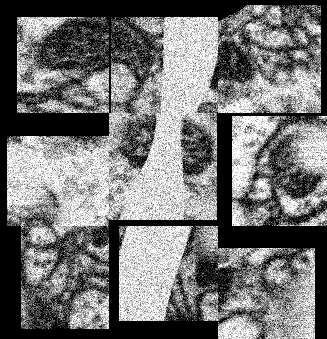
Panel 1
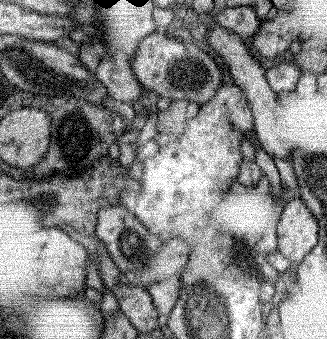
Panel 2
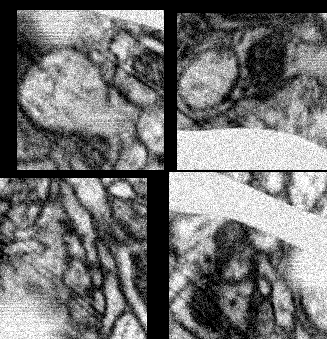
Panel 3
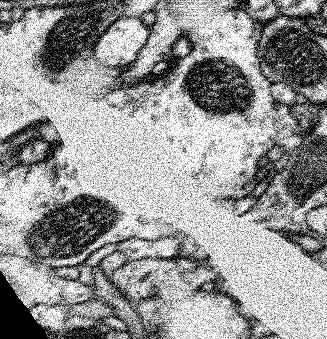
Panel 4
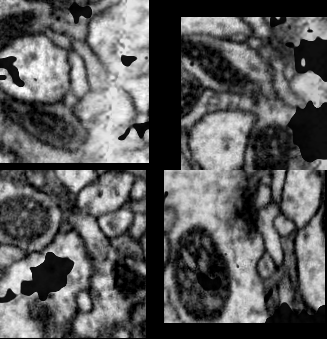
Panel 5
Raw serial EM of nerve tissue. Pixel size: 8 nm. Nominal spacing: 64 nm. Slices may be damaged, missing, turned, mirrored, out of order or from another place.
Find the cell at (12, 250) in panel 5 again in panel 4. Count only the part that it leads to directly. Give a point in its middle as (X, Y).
(282, 94)

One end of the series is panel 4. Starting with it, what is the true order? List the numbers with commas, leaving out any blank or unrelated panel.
4, 1, 5, 2, 3

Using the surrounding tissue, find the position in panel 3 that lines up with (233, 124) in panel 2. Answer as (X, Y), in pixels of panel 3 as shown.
(70, 230)

